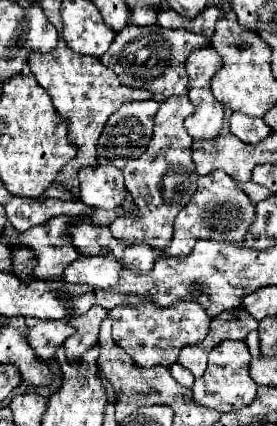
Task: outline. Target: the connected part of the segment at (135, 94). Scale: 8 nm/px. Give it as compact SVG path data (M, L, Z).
M60 38L60 44L54 52L48 54L34 54L30 56L28 62L32 74L36 76L38 84L50 94L52 104L58 112L58 116L68 122L68 140L78 146L78 154L70 164L60 170L58 178L46 192L36 198L36 200L46 200L46 198L62 198L62 200L80 200L80 184L78 184L78 172L86 166L98 166L96 162L96 142L100 138L100 132L106 124L106 120L116 112L122 104L132 102L132 100L150 100L152 94L146 90L134 90L124 84L120 84L118 76L106 68L98 58L94 56L80 56L72 52L66 42Z

